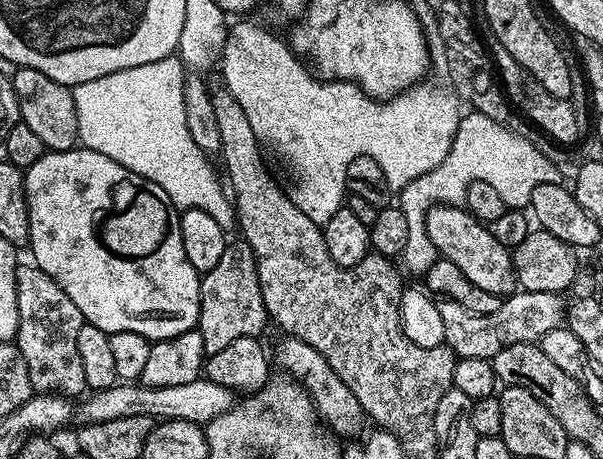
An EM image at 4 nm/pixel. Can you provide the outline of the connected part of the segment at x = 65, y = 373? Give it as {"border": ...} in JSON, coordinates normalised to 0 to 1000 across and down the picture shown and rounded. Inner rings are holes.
{"border":[[[36,573],[32,575],[30,588],[27,588],[27,669],[30,671],[30,730],[27,749],[33,773],[40,773],[40,791],[46,791],[46,826],[53,826],[56,856],[100,856],[118,869],[134,867],[144,854],[144,845],[143,828],[139,826],[139,797],[133,793],[133,765],[126,758],[126,730],[133,723],[133,712],[139,702],[133,686],[133,675],[126,671],[126,660],[119,660],[119,651],[113,651],[113,643],[106,643],[103,627],[80,599],[73,599],[73,590],[66,590],[61,577],[55,573],[45,573],[45,577],[43,573]]]}

